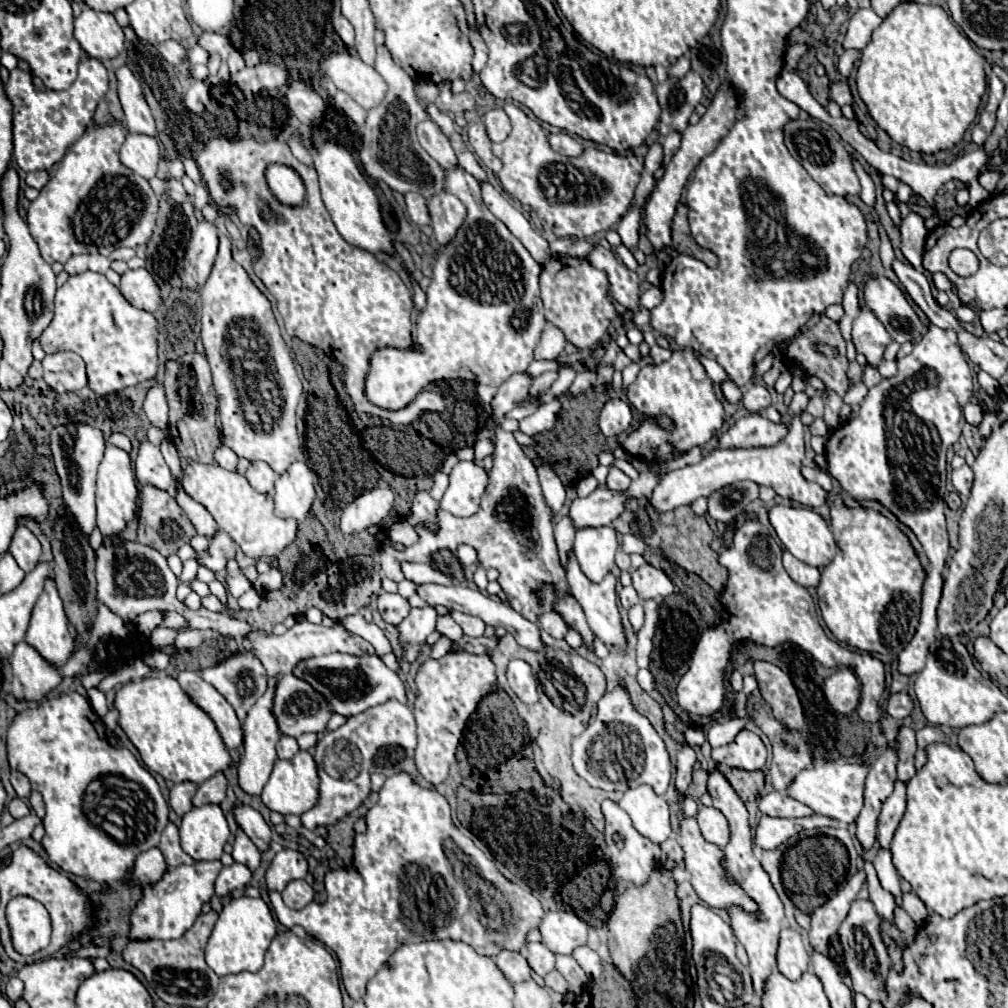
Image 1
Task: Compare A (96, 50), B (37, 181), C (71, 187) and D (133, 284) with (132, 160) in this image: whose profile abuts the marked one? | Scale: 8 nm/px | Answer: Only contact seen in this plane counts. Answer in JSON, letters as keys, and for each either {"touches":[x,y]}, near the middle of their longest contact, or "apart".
{"A":"apart","B":"apart","C":{"touches":[126,165]},"D":"apart"}

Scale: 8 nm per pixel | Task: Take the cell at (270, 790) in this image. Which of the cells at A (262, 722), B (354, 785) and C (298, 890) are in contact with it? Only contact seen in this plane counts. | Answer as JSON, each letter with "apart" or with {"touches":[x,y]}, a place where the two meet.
{"A":{"touches":[269,777]},"B":{"touches":[318,784]},"C":"apart"}

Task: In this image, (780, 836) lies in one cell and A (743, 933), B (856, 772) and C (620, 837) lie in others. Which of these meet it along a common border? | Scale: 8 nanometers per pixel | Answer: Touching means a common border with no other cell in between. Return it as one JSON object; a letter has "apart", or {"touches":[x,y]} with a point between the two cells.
{"A":{"touches":[753,837]},"B":{"touches":[830,817]},"C":"apart"}

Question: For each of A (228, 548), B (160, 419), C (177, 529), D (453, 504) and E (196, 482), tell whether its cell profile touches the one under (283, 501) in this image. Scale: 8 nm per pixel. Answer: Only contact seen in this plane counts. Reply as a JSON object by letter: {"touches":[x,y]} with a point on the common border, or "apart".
{"A":"apart","B":"apart","C":"apart","D":"apart","E":{"touches":[278,514]}}

